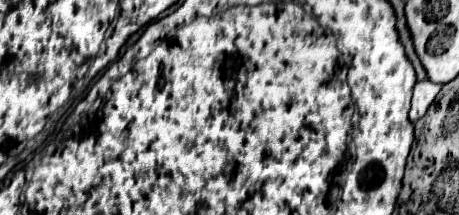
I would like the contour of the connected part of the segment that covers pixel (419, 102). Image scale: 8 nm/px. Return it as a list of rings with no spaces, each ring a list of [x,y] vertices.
[[[428,79],[418,81],[414,85],[414,95],[412,95],[412,109],[410,109],[410,121],[416,123],[420,117],[426,115],[428,107],[432,105],[432,101],[436,99],[436,95],[440,93],[440,85],[432,83]]]

